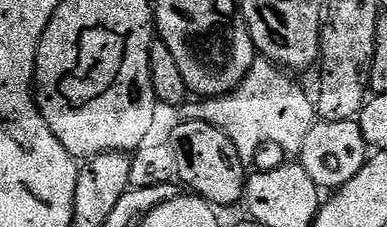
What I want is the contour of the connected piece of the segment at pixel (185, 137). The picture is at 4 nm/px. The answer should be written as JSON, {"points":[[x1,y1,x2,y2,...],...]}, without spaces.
{"points":[[203,121,178,122,178,127,167,136,171,153,175,153,177,179,186,183,188,190,200,195,214,208,233,207,245,198,247,165,242,161,232,141,215,125]]}

